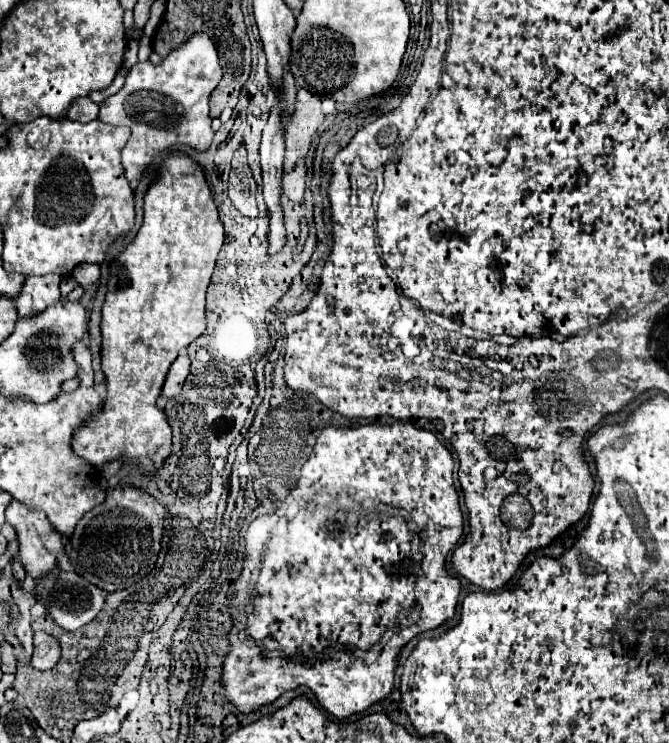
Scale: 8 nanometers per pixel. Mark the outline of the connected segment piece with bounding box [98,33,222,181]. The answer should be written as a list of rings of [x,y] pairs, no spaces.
[[[206,33],[192,35],[186,43],[170,51],[170,55],[154,65],[150,61],[136,63],[126,85],[100,105],[100,121],[108,125],[128,125],[132,135],[122,149],[122,163],[128,181],[142,179],[160,153],[172,147],[190,147],[206,151],[212,143],[208,99],[222,79],[222,67],[214,41]]]

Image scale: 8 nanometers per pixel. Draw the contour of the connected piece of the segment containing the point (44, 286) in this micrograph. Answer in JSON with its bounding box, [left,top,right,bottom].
[14,273,60,317]

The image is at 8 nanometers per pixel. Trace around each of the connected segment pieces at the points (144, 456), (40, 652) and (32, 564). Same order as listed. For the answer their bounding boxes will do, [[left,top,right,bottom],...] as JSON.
[[72,155,224,475],[32,631,60,671],[6,499,64,577]]

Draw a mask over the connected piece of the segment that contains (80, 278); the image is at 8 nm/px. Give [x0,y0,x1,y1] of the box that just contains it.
[74,263,100,291]

